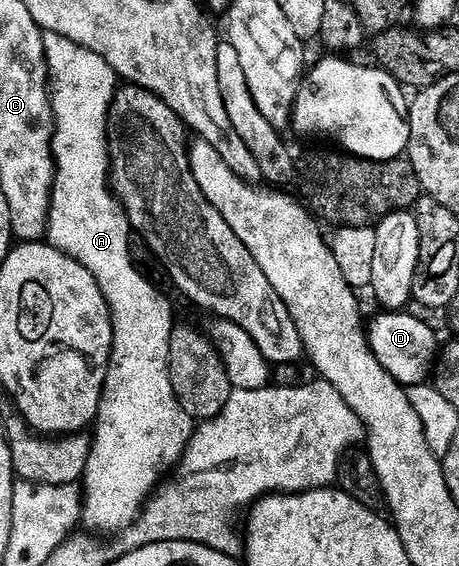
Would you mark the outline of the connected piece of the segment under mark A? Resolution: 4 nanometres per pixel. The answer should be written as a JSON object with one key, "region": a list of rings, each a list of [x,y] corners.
{"region":[[[52,31],[45,33],[45,62],[49,64],[55,126],[55,172],[53,194],[49,196],[47,241],[77,258],[97,276],[113,319],[113,348],[109,354],[109,370],[105,376],[105,390],[101,392],[101,406],[97,408],[97,420],[91,433],[90,457],[83,476],[81,520],[98,534],[119,535],[136,524],[157,486],[181,460],[193,437],[195,421],[181,406],[169,370],[169,348],[175,326],[173,309],[168,299],[133,266],[133,257],[129,254],[129,215],[111,188],[109,109],[119,88],[117,72],[94,49]]]}

